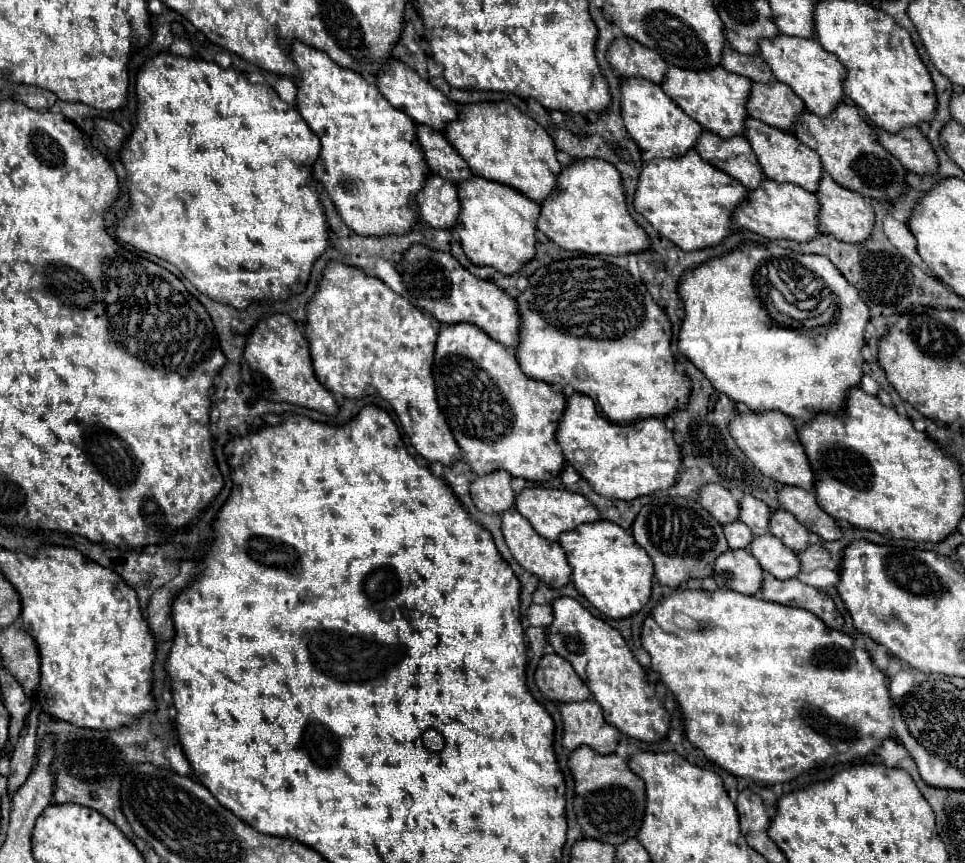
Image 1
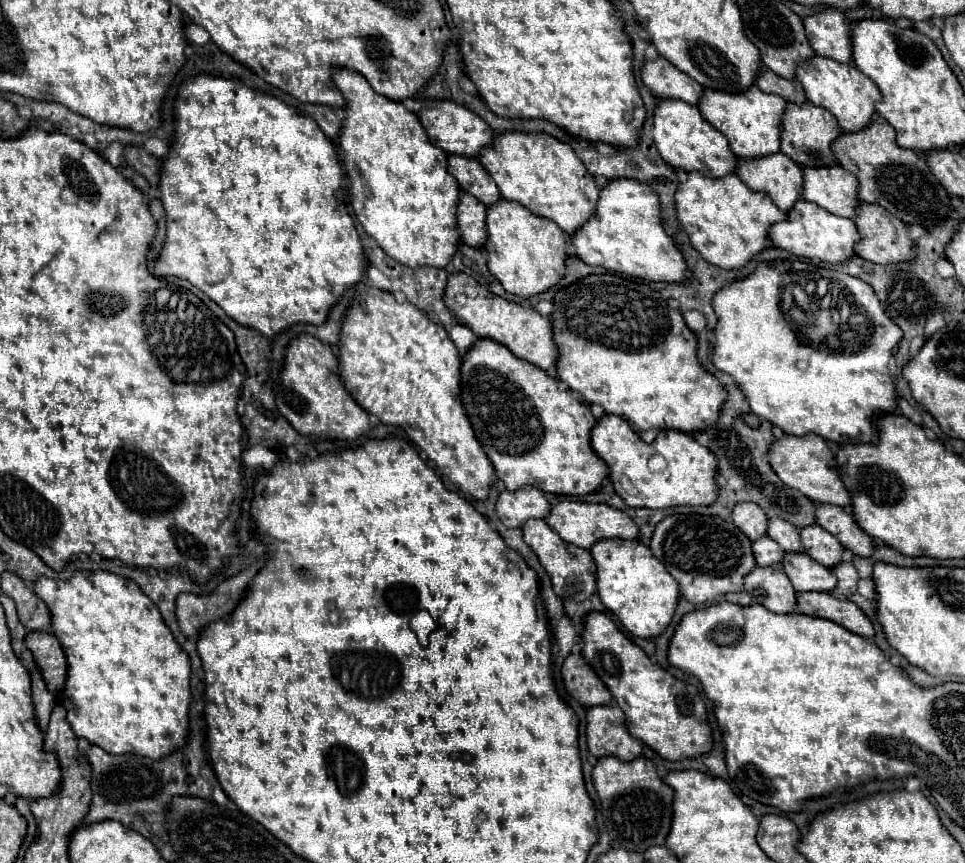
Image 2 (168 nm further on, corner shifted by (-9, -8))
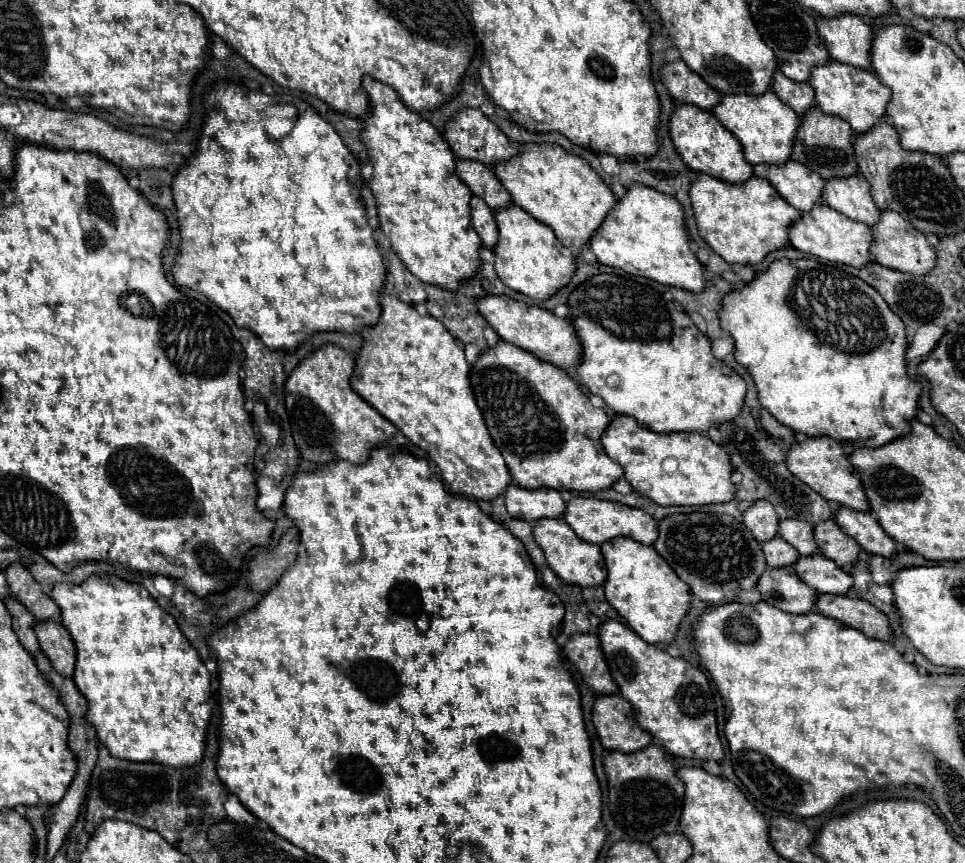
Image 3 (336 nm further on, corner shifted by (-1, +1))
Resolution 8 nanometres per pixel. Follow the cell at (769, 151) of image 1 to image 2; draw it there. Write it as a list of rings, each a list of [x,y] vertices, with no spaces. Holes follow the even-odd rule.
[[[840,166],[802,168],[802,198],[836,216],[856,216],[856,178]]]

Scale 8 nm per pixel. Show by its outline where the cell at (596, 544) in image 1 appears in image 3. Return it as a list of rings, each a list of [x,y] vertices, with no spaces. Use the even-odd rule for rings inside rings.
[[[618,537],[602,545],[602,553],[608,567],[608,579],[604,583],[606,601],[644,641],[652,645],[670,645],[676,639],[678,627],[692,605],[690,585],[686,585],[674,573],[674,569],[670,569],[670,565],[656,553],[654,547],[642,545],[628,537]]]

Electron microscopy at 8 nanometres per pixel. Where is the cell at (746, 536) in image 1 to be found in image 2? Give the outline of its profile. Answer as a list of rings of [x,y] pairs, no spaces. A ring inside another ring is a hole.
[[[762,536],[758,538],[758,542],[752,542],[752,552],[754,552],[754,558],[756,558],[756,564],[758,566],[772,566],[772,564],[778,564],[782,558],[784,558],[784,550],[768,536]]]

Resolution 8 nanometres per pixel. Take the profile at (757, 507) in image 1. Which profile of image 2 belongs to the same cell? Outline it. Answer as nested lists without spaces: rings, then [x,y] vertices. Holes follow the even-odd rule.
[[[768,518],[768,528],[766,528],[768,536],[778,542],[786,552],[798,552],[802,548],[800,538],[798,538],[798,528],[792,526],[790,522],[782,520],[782,518]]]

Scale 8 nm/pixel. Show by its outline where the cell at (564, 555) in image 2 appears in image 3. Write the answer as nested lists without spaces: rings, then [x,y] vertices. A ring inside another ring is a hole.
[[[562,517],[536,521],[534,537],[536,537],[536,543],[542,547],[546,561],[552,567],[552,571],[560,579],[564,579],[566,583],[572,583],[572,585],[578,585],[584,589],[584,587],[602,585],[606,581],[606,567],[604,567],[604,557],[602,557],[600,545],[582,541]]]

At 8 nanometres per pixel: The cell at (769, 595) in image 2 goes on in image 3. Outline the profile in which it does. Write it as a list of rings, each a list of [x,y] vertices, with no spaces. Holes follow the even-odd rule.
[[[792,567],[782,569],[766,569],[762,581],[758,581],[756,589],[762,593],[764,601],[794,615],[810,613],[816,609],[818,593],[808,587]]]

